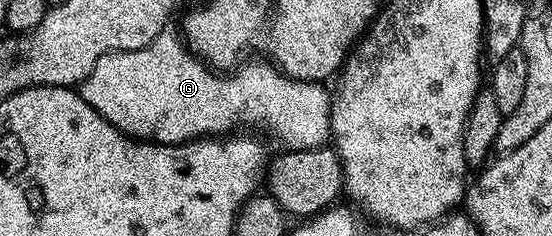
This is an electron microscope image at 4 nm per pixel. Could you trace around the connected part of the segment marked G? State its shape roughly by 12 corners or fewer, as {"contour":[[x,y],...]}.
{"contour":[[173,29],[100,56],[82,99],[177,146],[331,141],[331,91],[266,60],[215,72]]}

